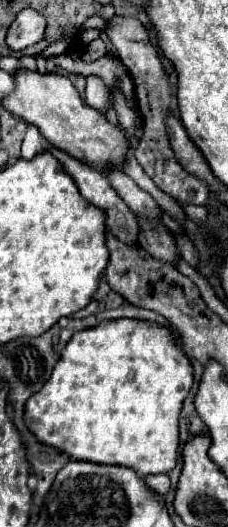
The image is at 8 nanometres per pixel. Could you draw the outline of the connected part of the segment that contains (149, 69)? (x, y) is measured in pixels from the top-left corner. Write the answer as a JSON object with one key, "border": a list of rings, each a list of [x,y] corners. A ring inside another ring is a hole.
{"border":[[[113,16],[105,22],[103,32],[109,36],[109,40],[113,42],[113,46],[117,48],[117,56],[119,60],[127,66],[133,82],[135,82],[135,100],[139,106],[139,112],[143,116],[143,124],[145,124],[145,134],[141,138],[141,142],[137,144],[133,156],[137,158],[137,162],[141,164],[141,168],[151,176],[151,180],[157,184],[157,188],[161,188],[165,194],[179,198],[187,204],[195,204],[195,206],[205,206],[209,190],[205,186],[205,182],[201,182],[199,178],[187,174],[185,170],[181,170],[181,164],[177,162],[169,140],[167,140],[167,130],[165,130],[165,114],[167,114],[167,106],[171,102],[171,92],[169,92],[169,80],[163,74],[163,66],[161,66],[161,58],[157,54],[157,48],[149,42],[149,32],[147,28],[141,26],[139,20],[135,18],[121,18],[121,16]]]}

